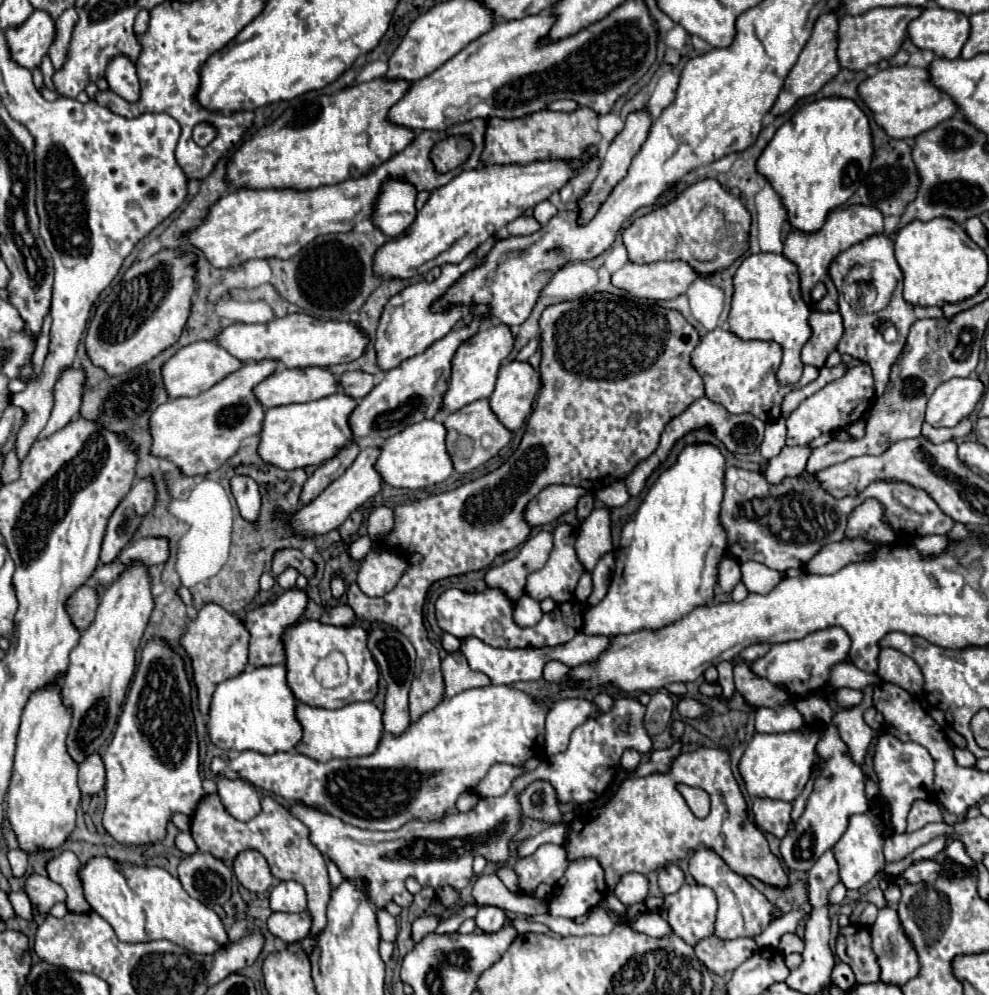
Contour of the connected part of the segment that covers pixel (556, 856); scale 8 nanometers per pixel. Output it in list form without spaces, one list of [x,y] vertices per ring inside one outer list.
[[[544,844],[532,856],[520,858],[514,864],[514,872],[518,876],[518,888],[522,894],[534,892],[538,884],[554,886],[556,880],[566,872],[568,858],[564,846]]]

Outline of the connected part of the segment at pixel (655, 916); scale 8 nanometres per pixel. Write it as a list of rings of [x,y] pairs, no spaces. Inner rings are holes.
[[[646,912],[636,922],[632,922],[630,926],[632,926],[632,930],[648,934],[652,938],[660,938],[660,936],[666,936],[672,932],[670,924],[658,912]]]

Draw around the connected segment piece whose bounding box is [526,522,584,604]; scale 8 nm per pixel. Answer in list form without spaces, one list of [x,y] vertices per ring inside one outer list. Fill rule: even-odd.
[[[558,524],[556,530],[554,530],[554,548],[552,548],[552,554],[546,562],[546,566],[542,570],[536,570],[528,576],[526,580],[526,594],[532,596],[534,600],[542,602],[544,598],[552,598],[556,604],[562,604],[562,602],[568,602],[572,600],[574,596],[574,588],[578,584],[578,578],[582,576],[584,568],[582,564],[578,562],[576,558],[576,552],[574,552],[574,542],[576,542],[576,528],[572,524]]]

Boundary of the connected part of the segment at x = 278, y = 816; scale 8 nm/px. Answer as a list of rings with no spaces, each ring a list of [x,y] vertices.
[[[218,794],[204,796],[194,812],[190,832],[200,852],[210,852],[218,860],[224,860],[226,864],[230,864],[242,850],[258,850],[268,860],[274,878],[296,880],[304,886],[308,896],[308,914],[312,916],[314,924],[320,926],[314,932],[322,930],[322,926],[326,924],[326,906],[330,900],[326,862],[318,848],[314,848],[312,842],[308,840],[308,828],[288,810],[284,810],[284,806],[280,806],[272,798],[262,798],[262,812],[254,816],[250,822],[240,822],[224,812]]]

